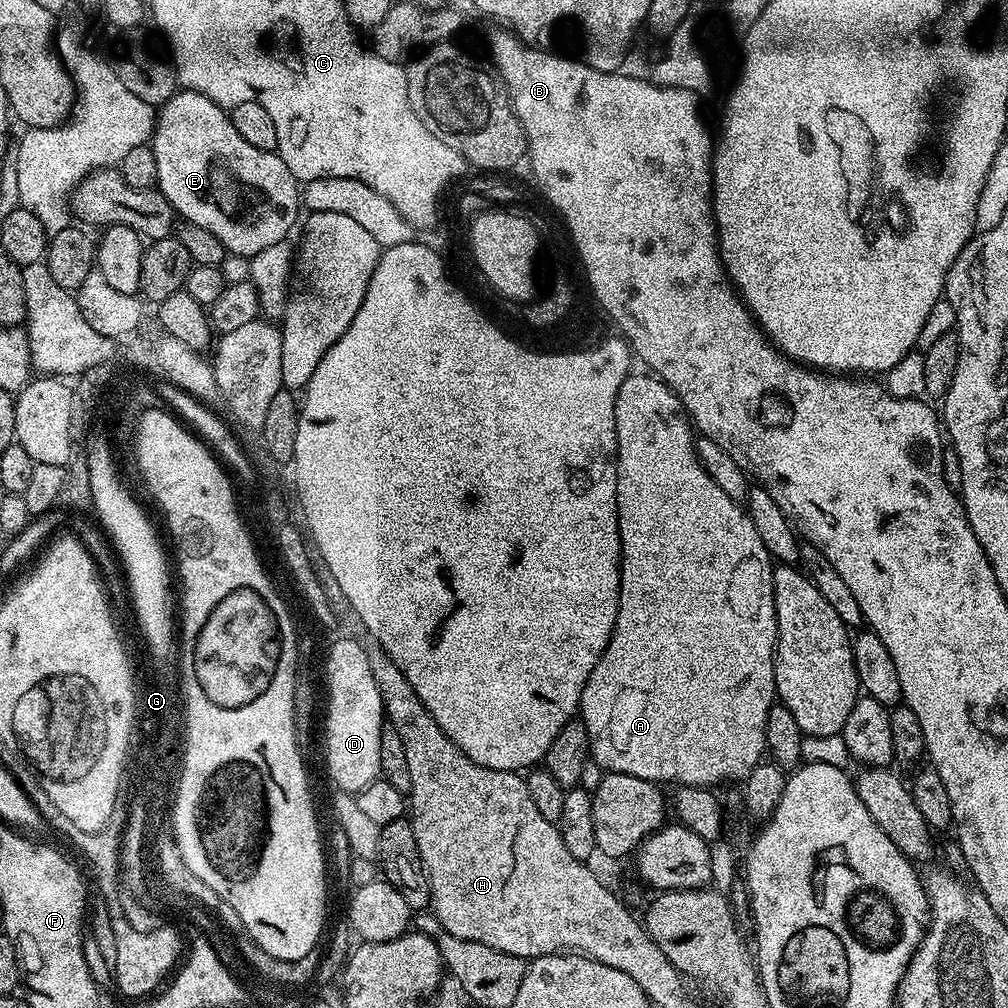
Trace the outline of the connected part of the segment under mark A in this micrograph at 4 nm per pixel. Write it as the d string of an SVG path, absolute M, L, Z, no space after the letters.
M629 374L622 382L622 386L616 395L616 401L614 402L616 473L618 474L616 505L618 506L618 526L620 527L620 601L618 602L618 618L616 619L616 625L612 631L610 642L606 646L606 650L602 654L598 666L594 666L594 674L590 674L590 678L582 690L582 698L580 699L580 707L578 709L578 720L584 724L585 732L588 735L587 751L590 753L591 759L596 760L604 772L634 774L634 778L642 778L643 780L651 780L653 782L673 780L673 785L676 786L688 785L690 787L705 789L709 786L714 786L712 784L718 783L719 780L737 780L737 782L743 782L748 779L750 770L754 770L754 766L765 759L766 745L764 739L766 738L766 718L770 714L774 701L777 699L776 679L774 678L774 666L776 665L776 611L774 610L774 586L776 583L772 577L774 561L769 556L766 546L758 534L758 530L754 530L754 522L749 518L747 511L737 501L732 500L730 494L726 494L726 490L722 490L722 486L718 486L718 482L714 482L714 478L710 478L710 474L706 472L702 466L702 462L696 457L694 428L676 393L655 375L643 375L636 376L636 374Z

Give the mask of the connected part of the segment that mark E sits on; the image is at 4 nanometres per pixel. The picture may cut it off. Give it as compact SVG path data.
M177 91L161 105L159 112L150 144L158 166L156 186L181 221L210 230L222 242L225 253L234 256L251 258L266 246L289 239L288 231L295 226L296 215L302 212L302 188L280 155L250 146L234 130L231 115L200 92Z

